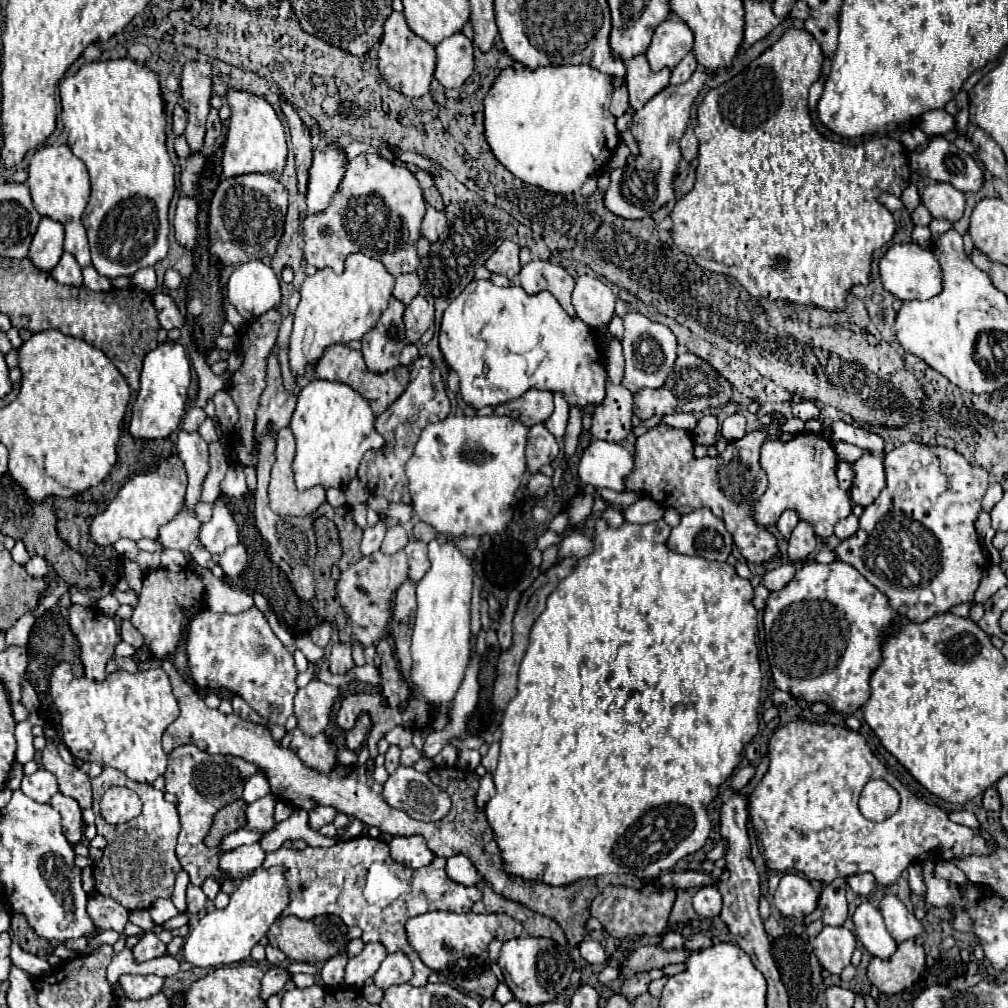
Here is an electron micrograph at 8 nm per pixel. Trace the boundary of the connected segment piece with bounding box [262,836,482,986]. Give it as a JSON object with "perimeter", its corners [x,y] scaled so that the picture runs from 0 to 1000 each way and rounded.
{"perimeter":[[[355,829],[349,833],[335,833],[327,841],[308,841],[308,839],[302,843],[278,841],[274,845],[264,847],[260,861],[268,861],[268,859],[280,859],[282,861],[284,879],[288,885],[288,895],[282,901],[280,909],[290,907],[290,909],[300,911],[300,913],[310,913],[312,909],[319,909],[319,907],[337,909],[343,919],[355,919],[359,923],[359,933],[363,937],[365,935],[379,935],[385,944],[399,942],[411,956],[411,970],[409,970],[411,978],[421,978],[425,974],[425,968],[429,962],[425,958],[421,958],[421,954],[415,950],[411,940],[405,937],[405,929],[403,929],[403,921],[401,921],[403,913],[407,909],[413,909],[419,905],[431,905],[431,903],[466,905],[470,895],[474,895],[478,891],[478,887],[472,879],[458,879],[458,877],[448,875],[444,871],[442,851],[431,849],[431,853],[425,859],[421,859],[419,863],[407,865],[407,861],[401,861],[387,851],[385,839],[379,833],[367,831],[367,829]]]}

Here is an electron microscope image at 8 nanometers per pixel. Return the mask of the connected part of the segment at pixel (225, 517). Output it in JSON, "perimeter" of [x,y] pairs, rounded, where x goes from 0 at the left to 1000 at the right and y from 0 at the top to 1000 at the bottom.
{"perimeter":[[[216,494],[212,498],[212,510],[210,510],[208,518],[204,518],[200,522],[198,536],[210,550],[220,550],[226,542],[236,540],[234,518],[220,494]]]}

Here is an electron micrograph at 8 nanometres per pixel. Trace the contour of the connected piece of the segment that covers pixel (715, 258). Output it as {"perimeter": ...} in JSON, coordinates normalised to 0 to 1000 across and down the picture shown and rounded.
{"perimeter":[[[782,28],[776,38],[766,44],[760,52],[756,52],[748,62],[744,62],[734,73],[724,77],[712,87],[706,87],[690,111],[690,125],[688,133],[694,141],[692,147],[692,167],[690,167],[690,181],[688,187],[671,200],[665,216],[669,220],[667,224],[667,238],[669,242],[683,254],[690,258],[692,264],[698,268],[710,270],[710,272],[722,272],[728,274],[748,296],[762,296],[762,298],[782,298],[792,302],[808,302],[812,306],[819,306],[823,310],[835,308],[839,304],[839,292],[843,284],[847,282],[861,282],[863,280],[863,262],[865,262],[865,250],[869,246],[875,246],[881,238],[887,234],[887,216],[879,204],[871,200],[875,192],[875,177],[877,177],[877,190],[895,190],[903,181],[903,167],[901,167],[901,155],[899,147],[889,141],[887,137],[879,133],[869,133],[859,137],[853,143],[835,143],[817,137],[812,133],[812,129],[806,123],[806,117],[802,113],[802,87],[808,79],[813,75],[817,54],[813,50],[813,44],[808,40],[808,36],[798,28]]]}

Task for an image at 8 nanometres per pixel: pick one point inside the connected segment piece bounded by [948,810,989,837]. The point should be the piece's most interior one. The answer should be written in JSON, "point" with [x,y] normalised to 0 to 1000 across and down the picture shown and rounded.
{"point":[960,813]}

